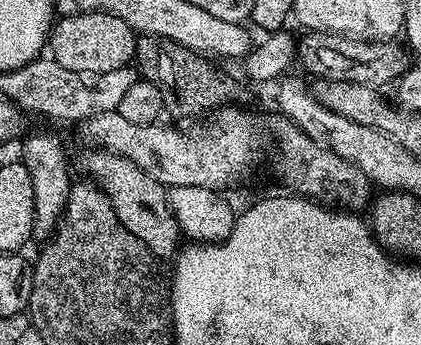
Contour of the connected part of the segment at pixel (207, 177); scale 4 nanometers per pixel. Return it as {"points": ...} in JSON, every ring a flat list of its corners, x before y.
{"points":[[223,107,197,123,187,124,190,125,187,129,173,129,163,123,128,123,124,115,104,111,81,122,80,129,87,146,107,149,116,155,124,155,124,159,132,159,136,167,144,167,152,179,167,187,187,185,226,191,229,185,244,180,250,169,267,165,271,175,283,181,291,194,346,211,362,211,371,204,369,178,348,159,310,139,294,121,278,111,245,113,234,108]]}

